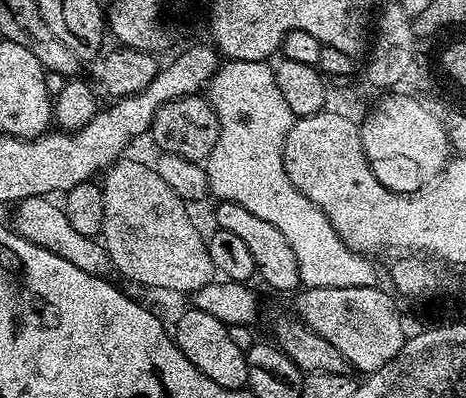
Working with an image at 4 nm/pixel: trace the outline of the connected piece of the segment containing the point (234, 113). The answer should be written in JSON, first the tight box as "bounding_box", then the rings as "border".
{"bounding_box":[206,60,376,289],"border":[[[225,60],[217,69],[208,83],[206,96],[211,101],[214,111],[218,115],[218,123],[220,124],[220,138],[218,143],[214,143],[214,151],[210,151],[206,162],[208,171],[208,187],[211,196],[220,201],[233,201],[242,207],[246,207],[246,211],[250,211],[250,215],[258,215],[258,219],[266,219],[266,223],[270,223],[270,227],[278,227],[278,231],[282,231],[282,235],[286,235],[286,243],[290,243],[290,247],[294,251],[294,259],[298,259],[298,271],[300,272],[300,285],[313,289],[314,287],[370,287],[376,285],[376,269],[371,265],[369,258],[362,253],[355,253],[344,240],[340,238],[340,233],[334,227],[334,223],[330,223],[330,219],[326,219],[326,215],[322,215],[322,211],[318,207],[314,207],[314,203],[310,203],[310,199],[306,199],[306,195],[302,195],[302,191],[298,191],[298,187],[294,187],[290,183],[290,179],[286,175],[286,167],[284,166],[284,140],[290,131],[294,120],[289,105],[286,104],[286,98],[282,96],[282,90],[278,87],[278,79],[276,78],[276,70],[268,61],[230,61]]]}

